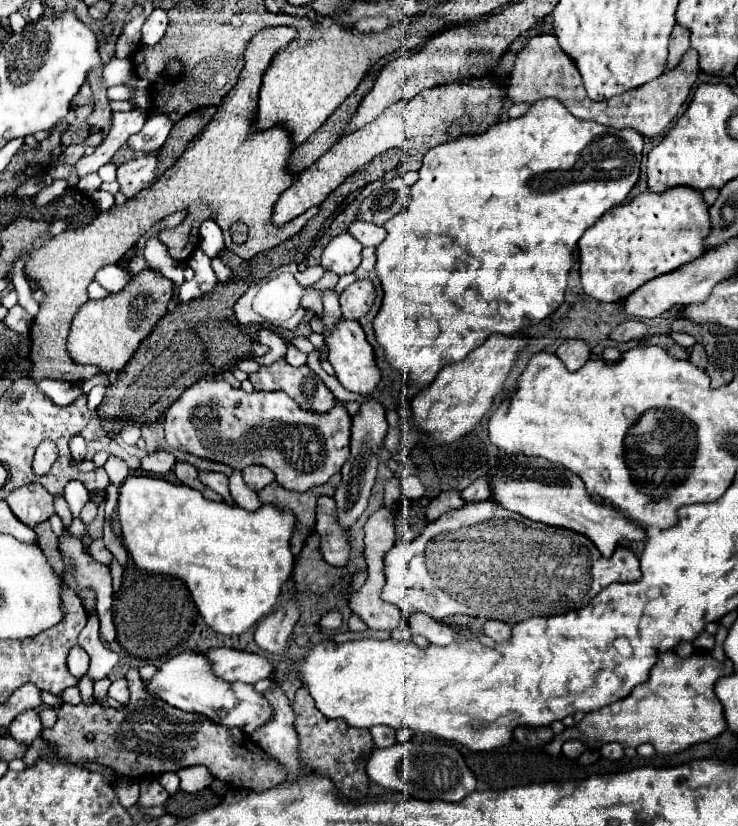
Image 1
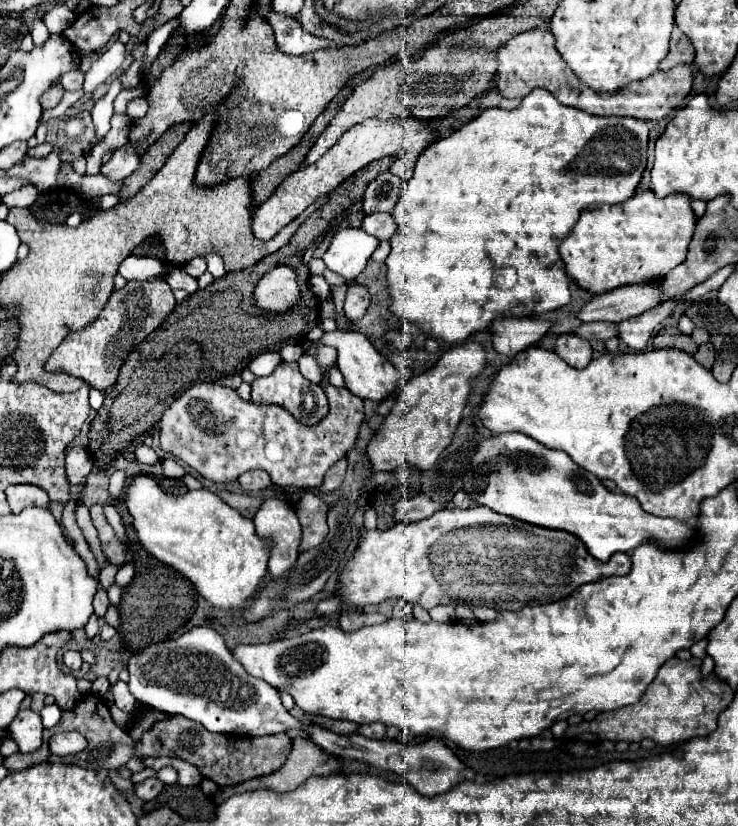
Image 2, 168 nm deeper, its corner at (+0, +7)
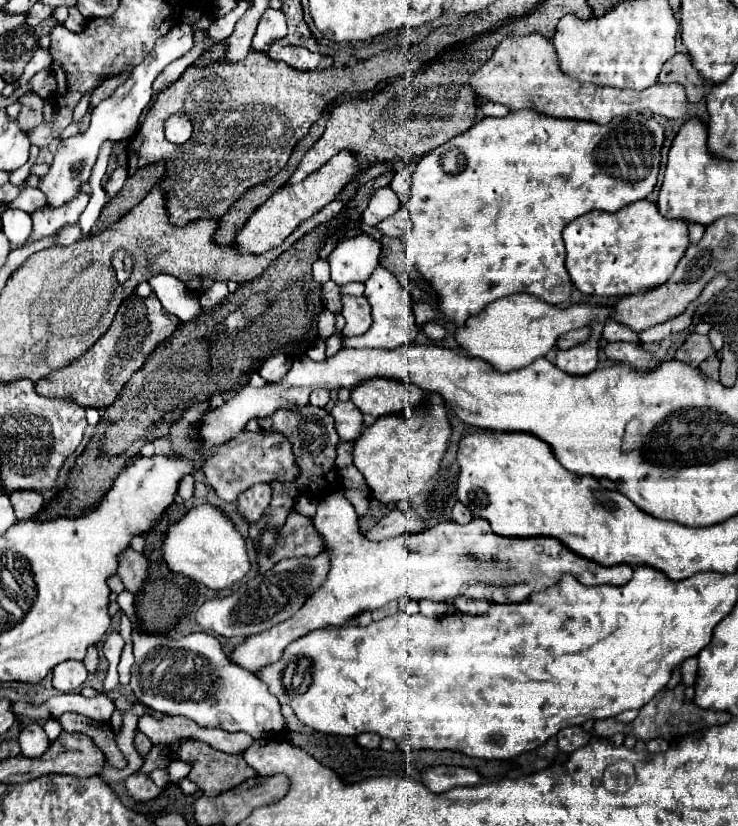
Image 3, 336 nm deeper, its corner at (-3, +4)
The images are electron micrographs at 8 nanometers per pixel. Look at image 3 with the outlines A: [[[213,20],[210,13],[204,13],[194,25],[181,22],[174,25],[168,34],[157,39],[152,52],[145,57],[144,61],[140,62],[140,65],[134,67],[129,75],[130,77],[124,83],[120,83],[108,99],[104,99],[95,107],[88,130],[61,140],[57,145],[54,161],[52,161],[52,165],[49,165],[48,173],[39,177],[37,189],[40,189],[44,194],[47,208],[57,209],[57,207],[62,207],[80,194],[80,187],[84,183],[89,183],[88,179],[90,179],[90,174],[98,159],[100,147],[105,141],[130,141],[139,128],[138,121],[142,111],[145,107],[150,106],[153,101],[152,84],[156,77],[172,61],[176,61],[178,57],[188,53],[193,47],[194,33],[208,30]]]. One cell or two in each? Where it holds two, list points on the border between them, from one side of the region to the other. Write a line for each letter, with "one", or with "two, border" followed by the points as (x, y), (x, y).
A: one

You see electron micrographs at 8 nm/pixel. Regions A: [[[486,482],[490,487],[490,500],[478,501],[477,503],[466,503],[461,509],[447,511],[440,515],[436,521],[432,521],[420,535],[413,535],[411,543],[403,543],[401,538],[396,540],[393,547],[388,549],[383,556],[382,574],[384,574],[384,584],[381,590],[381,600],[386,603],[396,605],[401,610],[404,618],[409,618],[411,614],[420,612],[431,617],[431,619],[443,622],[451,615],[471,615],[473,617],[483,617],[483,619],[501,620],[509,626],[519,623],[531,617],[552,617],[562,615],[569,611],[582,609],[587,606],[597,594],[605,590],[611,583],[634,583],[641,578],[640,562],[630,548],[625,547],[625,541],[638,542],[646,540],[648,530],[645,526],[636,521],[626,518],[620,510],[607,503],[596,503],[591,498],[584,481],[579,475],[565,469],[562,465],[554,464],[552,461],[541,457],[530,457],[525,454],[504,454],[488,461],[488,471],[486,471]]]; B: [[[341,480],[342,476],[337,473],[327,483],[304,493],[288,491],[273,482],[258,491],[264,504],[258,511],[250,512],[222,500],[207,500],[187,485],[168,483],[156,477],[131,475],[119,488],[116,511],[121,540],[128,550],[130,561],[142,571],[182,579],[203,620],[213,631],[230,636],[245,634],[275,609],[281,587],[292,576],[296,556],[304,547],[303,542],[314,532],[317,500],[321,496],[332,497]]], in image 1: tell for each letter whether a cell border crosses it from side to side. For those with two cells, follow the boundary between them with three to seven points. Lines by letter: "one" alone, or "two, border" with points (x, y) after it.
A: two, border (490, 500), (536, 522), (579, 532), (603, 556), (609, 557), (620, 545), (624, 546)
B: two, border (264, 504), (273, 504), (293, 515), (294, 528), (289, 537), (289, 547), (295, 556)

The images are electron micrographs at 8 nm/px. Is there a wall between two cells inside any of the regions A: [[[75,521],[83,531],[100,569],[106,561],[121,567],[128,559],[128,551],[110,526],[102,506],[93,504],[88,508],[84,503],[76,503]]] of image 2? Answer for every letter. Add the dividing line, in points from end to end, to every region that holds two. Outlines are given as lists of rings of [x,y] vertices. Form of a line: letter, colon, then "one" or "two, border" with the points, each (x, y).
A: two, border (89, 508), (89, 514), (97, 532), (99, 547), (106, 560)

